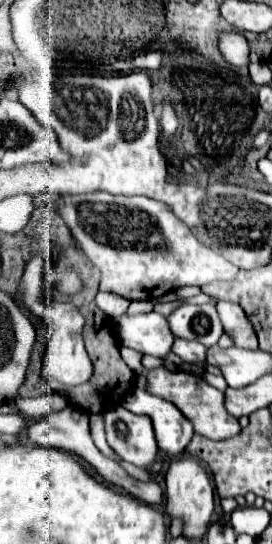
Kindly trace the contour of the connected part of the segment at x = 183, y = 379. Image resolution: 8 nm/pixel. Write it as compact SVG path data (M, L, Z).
M162 366L156 370L148 370L146 378L148 378L148 392L176 404L178 410L194 424L196 434L202 434L210 440L226 440L226 438L238 434L238 420L226 412L224 394L220 390L212 388L210 384L206 384L200 376L182 372L182 370L170 372L168 368Z

